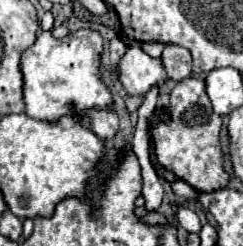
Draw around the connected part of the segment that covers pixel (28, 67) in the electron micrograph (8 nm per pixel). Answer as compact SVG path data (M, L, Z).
M80 28L64 38L54 38L50 30L42 30L36 42L22 54L26 114L30 118L38 118L52 124L68 114L78 118L80 122L88 122L90 110L112 108L112 92L100 76L102 46L102 36L90 28Z

